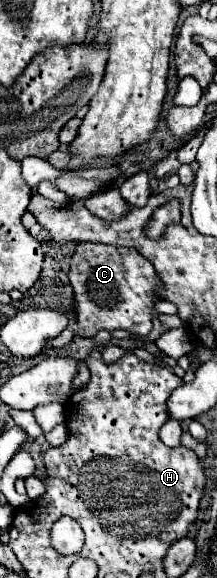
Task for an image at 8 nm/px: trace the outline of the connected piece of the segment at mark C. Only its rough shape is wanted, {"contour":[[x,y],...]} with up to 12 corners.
{"contour":[[79,243],[79,337],[147,335],[161,279],[137,249]]}

